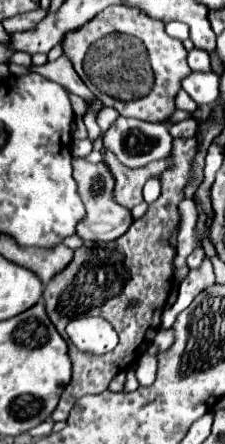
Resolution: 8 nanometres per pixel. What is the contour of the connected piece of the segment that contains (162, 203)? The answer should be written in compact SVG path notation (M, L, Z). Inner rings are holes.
M176 138L170 152L170 168L160 174L162 194L156 202L148 206L148 212L134 220L126 234L114 242L104 244L84 244L74 250L70 264L58 272L44 286L46 312L64 340L68 340L66 324L78 316L102 316L116 328L120 342L106 354L106 360L96 360L94 354L84 354L74 350L70 344L70 358L74 364L74 374L66 386L52 420L66 422L74 402L86 394L100 394L108 388L108 382L122 370L130 368L136 358L152 344L160 324L162 312L172 290L172 260L174 250L168 244L170 232L178 230L178 202L184 200L184 188L192 180L192 162L198 154L196 138ZM138 298L136 306L130 306L130 300Z

